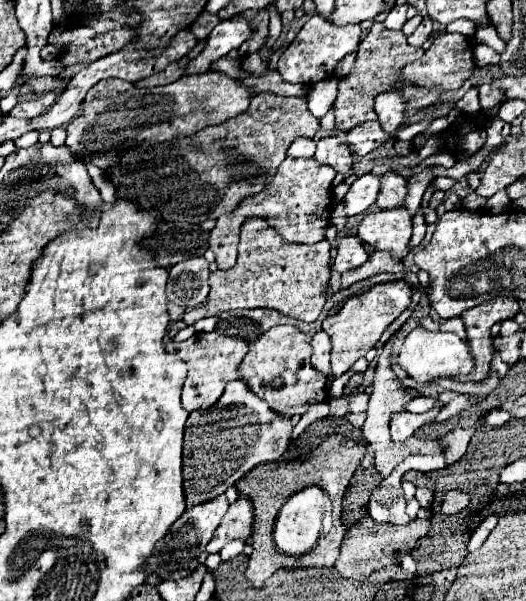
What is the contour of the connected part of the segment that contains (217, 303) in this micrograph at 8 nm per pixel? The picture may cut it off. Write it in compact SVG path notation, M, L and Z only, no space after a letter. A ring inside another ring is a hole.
M259 217L245 219L239 237L239 255L235 267L227 271L211 273L211 291L207 303L183 313L183 321L193 325L193 321L203 317L213 317L221 311L231 309L275 309L287 317L295 317L299 321L315 321L325 305L325 285L329 281L329 249L331 243L321 239L315 245L305 243L275 243L275 231ZM275 243L275 245L267 245Z

